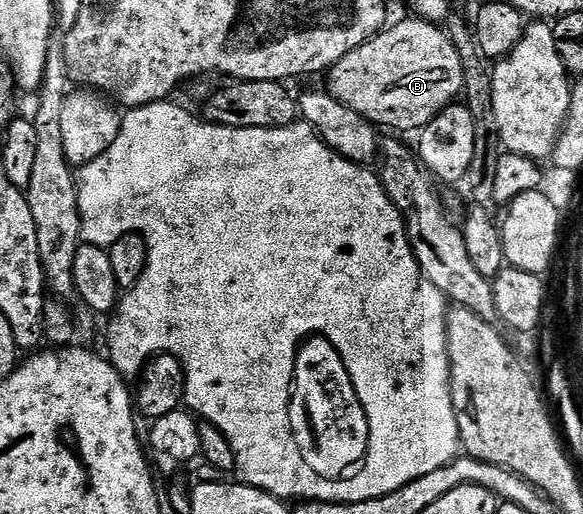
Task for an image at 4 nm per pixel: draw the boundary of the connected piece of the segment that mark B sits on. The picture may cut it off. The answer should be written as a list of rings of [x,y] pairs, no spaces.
[[[420,19],[412,20],[401,21],[398,25],[390,24],[367,43],[355,47],[355,51],[343,55],[343,59],[339,59],[339,63],[335,63],[327,73],[327,92],[330,96],[343,103],[343,107],[359,111],[359,115],[363,115],[374,125],[386,125],[389,131],[424,129],[429,121],[435,119],[435,115],[439,115],[439,111],[454,104],[463,93],[464,69],[460,65],[459,55],[449,39],[449,34],[440,24]]]

